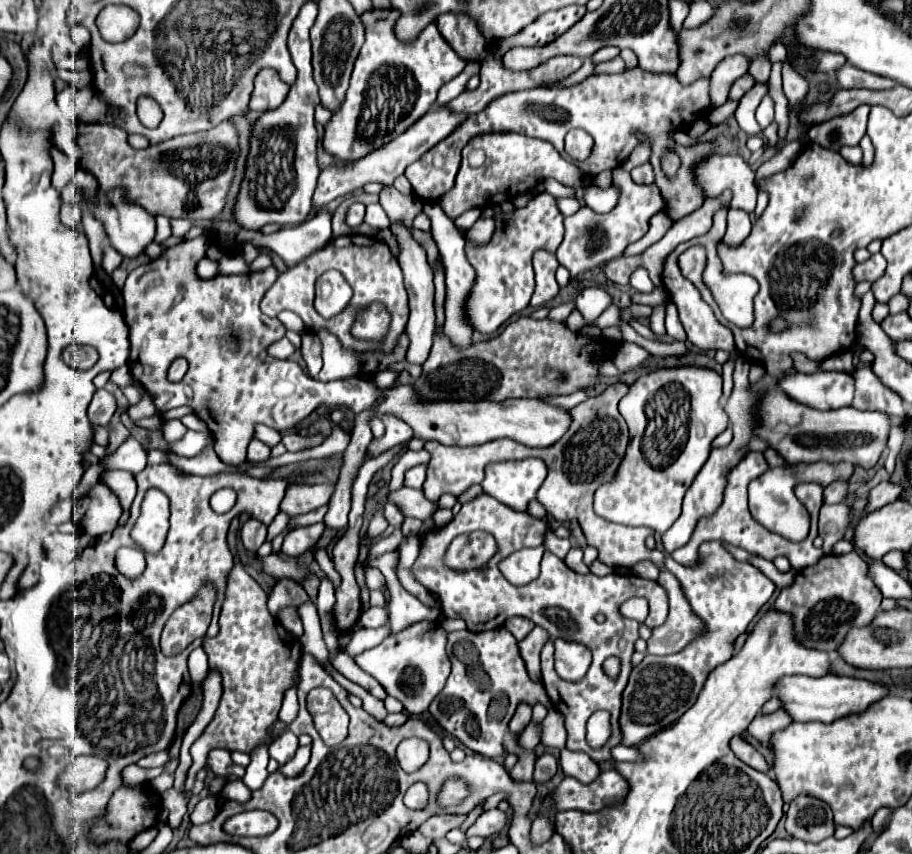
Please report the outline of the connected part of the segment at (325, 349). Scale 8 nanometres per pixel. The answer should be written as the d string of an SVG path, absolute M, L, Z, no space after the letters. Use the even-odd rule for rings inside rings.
M322 332L320 334L320 342L322 342L322 360L324 366L318 374L320 382L334 382L334 380L346 380L358 372L370 372L376 374L380 370L384 370L390 362L396 360L404 360L406 354L406 336L400 340L398 350L392 356L382 356L382 354L368 354L366 358L356 358L356 354L342 350L338 344L338 338L332 336L330 332Z

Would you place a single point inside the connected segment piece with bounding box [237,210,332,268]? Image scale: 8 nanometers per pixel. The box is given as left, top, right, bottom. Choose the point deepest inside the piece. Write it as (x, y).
(293, 245)

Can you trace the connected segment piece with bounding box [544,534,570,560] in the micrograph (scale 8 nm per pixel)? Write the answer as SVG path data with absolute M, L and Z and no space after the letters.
M548 534L548 538L546 538L548 542L544 544L552 554L556 554L558 558L566 558L566 554L570 552L570 540L560 540L560 538L556 538L554 534Z

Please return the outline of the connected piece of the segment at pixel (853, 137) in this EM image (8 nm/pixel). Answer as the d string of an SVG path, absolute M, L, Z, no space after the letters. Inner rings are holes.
M862 104L854 108L850 114L830 118L822 124L816 124L808 130L808 138L818 142L818 146L840 152L844 146L858 146L860 138L866 134L870 106Z

